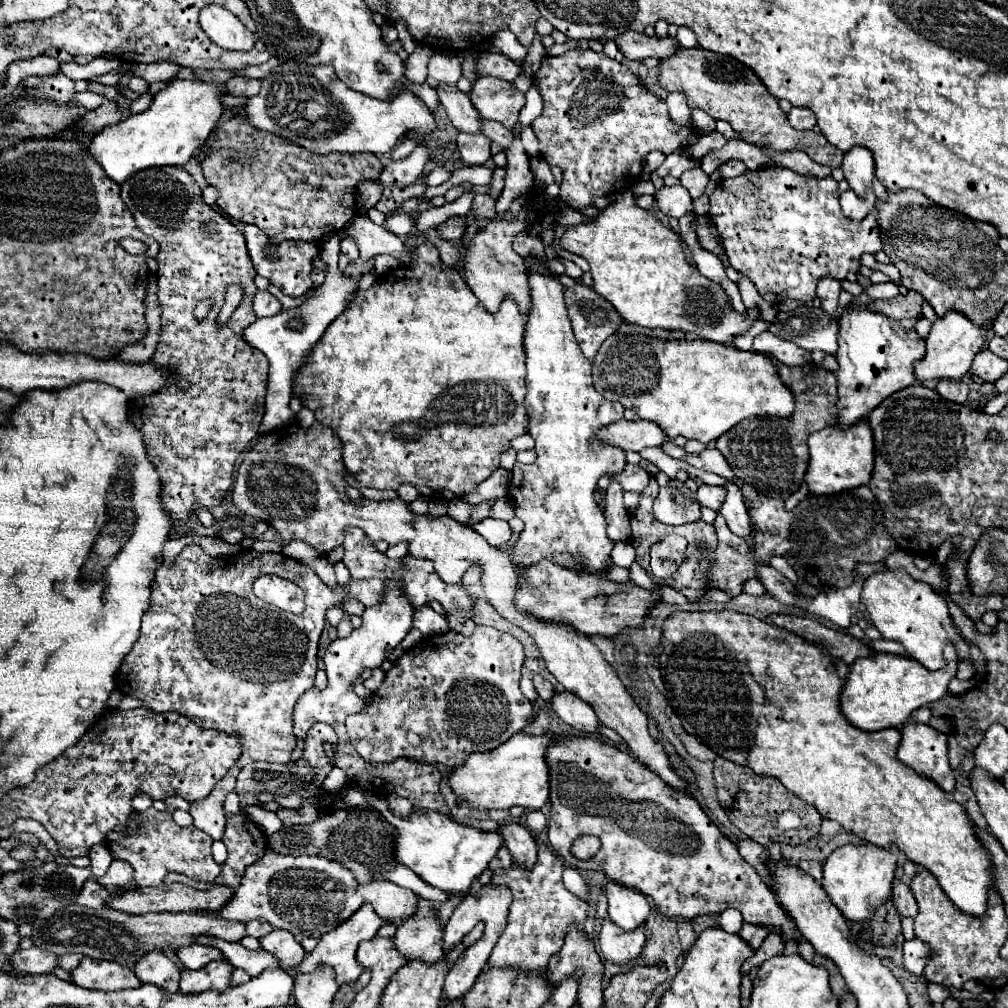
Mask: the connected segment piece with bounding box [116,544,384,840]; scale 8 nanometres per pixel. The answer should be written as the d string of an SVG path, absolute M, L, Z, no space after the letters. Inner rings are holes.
M198 544L184 546L184 550L176 556L172 564L160 562L156 568L156 576L152 582L152 596L150 608L144 612L140 638L136 640L134 648L122 660L122 666L116 676L116 688L124 696L138 698L142 706L154 712L180 712L188 716L194 724L202 728L222 730L230 736L238 736L240 740L240 758L236 760L234 768L214 786L214 790L198 800L192 802L190 814L194 818L194 826L212 840L220 840L226 828L226 814L224 814L224 798L234 790L236 776L240 768L254 760L264 762L280 762L288 764L290 754L296 748L296 736L292 732L292 712L296 700L314 686L316 676L316 652L320 632L326 622L326 610L342 602L344 596L358 598L364 606L376 606L382 602L384 596L384 582L382 580L350 580L348 590L328 588L314 570L308 566L284 556L284 554L256 554L250 550L242 550L236 556L222 556L212 558L208 556ZM262 574L278 574L282 578L290 578L296 586L300 586L306 594L306 608L300 616L290 612L270 608L262 604L260 598L254 596L252 584Z

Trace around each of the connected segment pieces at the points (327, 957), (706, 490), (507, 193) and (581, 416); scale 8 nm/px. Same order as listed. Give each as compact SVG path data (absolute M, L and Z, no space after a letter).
M364 904L364 906L356 912L356 916L350 916L344 924L340 924L340 928L334 928L332 932L324 934L324 936L320 938L318 946L316 946L310 954L306 954L306 958L304 958L296 968L286 968L284 972L290 974L290 976L296 976L296 974L314 972L318 966L330 966L330 968L334 970L336 982L338 982L340 986L352 984L352 982L358 980L358 976L360 976L362 970L364 970L364 968L356 962L356 948L358 948L358 944L360 944L362 940L372 940L372 938L376 936L376 930L378 930L382 924L384 924L384 920L380 920L380 918L376 916L374 908L372 908L370 904Z
M698 484L698 492L696 492L696 498L702 506L706 508L712 508L712 510L718 510L724 502L724 486L708 486L708 484Z
M514 132L516 140L514 144L510 144L504 150L508 156L508 170L506 170L506 186L504 192L500 194L500 198L496 200L496 212L502 216L504 212L508 212L510 204L528 188L534 186L534 174L528 166L530 160L520 140L518 134Z
M538 270L530 272L530 292L532 292L532 308L528 312L526 322L526 336L524 336L524 348L526 348L526 386L528 394L524 400L524 408L528 412L528 434L536 440L536 462L534 464L514 464L512 480L510 480L510 492L514 502L516 516L526 524L520 532L520 538L516 540L510 556L516 560L518 566L532 566L540 560L548 558L568 570L586 572L586 574L604 574L610 564L610 552L614 548L614 540L608 540L606 536L606 520L604 512L600 510L594 488L602 474L618 474L626 460L624 450L604 444L598 440L600 428L606 428L608 424L624 418L624 406L618 402L604 400L592 386L592 362L580 352L578 342L572 334L570 320L566 314L564 304L564 286L546 274L538 274Z

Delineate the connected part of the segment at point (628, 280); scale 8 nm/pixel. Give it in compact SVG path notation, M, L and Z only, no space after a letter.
M624 190L618 200L602 210L592 222L568 228L560 246L582 256L590 264L594 290L604 296L618 314L628 322L642 328L680 330L692 338L728 344L750 330L760 310L748 308L736 312L724 288L702 276L686 260L680 236L664 226L654 212L634 206L632 192Z

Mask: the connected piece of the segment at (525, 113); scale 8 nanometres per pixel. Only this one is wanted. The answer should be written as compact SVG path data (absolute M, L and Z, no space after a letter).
M534 80L532 86L530 86L530 90L526 92L526 104L524 104L524 108L522 108L522 114L520 114L520 122L518 122L518 124L522 124L522 126L530 124L530 122L542 112L542 108L544 108L542 96L540 96L538 84L536 84L536 80Z

